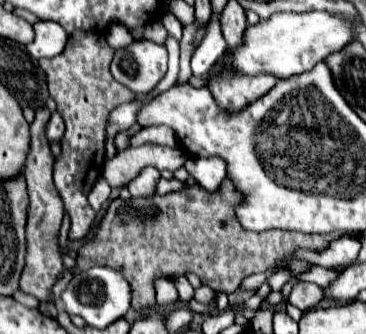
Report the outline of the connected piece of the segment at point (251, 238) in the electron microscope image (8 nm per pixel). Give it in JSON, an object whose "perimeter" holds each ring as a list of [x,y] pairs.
{"perimeter":[[[223,180],[223,184],[215,192],[207,192],[199,184],[193,184],[193,186],[185,186],[181,192],[171,192],[171,194],[155,196],[155,198],[131,198],[129,202],[123,202],[121,198],[117,198],[109,204],[109,210],[105,218],[101,220],[95,238],[79,250],[77,268],[73,272],[77,274],[79,270],[89,270],[93,266],[115,266],[115,270],[123,272],[127,282],[131,282],[131,306],[135,310],[145,310],[145,308],[155,306],[153,282],[161,276],[175,276],[175,274],[181,276],[185,272],[195,272],[215,292],[233,292],[241,286],[243,278],[255,272],[265,272],[273,268],[279,260],[283,260],[283,256],[291,260],[289,270],[293,272],[309,270],[311,268],[309,264],[293,258],[291,254],[297,248],[309,248],[309,250],[321,252],[329,246],[331,240],[343,236],[339,232],[327,234],[327,236],[299,234],[299,232],[287,232],[287,230],[247,232],[241,228],[235,216],[235,206],[239,202],[241,202],[241,194],[227,180]]]}

